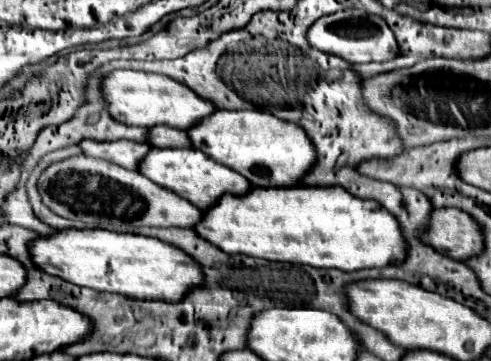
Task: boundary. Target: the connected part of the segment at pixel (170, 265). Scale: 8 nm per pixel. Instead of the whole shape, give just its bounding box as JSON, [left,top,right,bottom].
[28,228,202,302]

